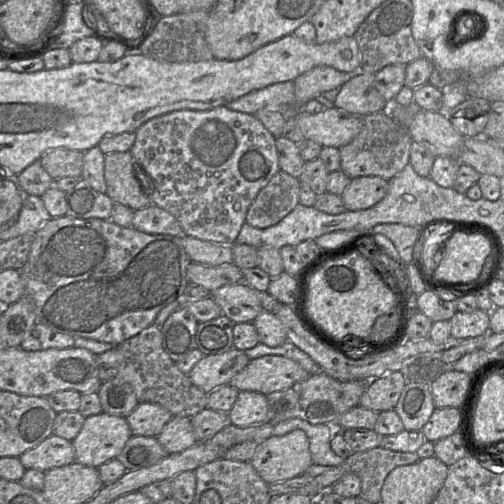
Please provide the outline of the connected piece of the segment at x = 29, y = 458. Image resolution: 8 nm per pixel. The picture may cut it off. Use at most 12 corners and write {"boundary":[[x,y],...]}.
{"boundary":[[53,434],[18,458],[45,473],[73,463],[72,441]]}

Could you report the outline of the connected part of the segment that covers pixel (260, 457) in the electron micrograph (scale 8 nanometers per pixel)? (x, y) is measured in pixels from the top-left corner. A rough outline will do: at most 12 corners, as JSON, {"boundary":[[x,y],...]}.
{"boundary":[[301,429],[258,444],[250,463],[267,484],[313,464]]}

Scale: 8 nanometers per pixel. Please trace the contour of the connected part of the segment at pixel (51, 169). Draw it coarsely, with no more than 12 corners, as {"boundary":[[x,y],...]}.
{"boundary":[[56,148],[39,161],[53,180],[81,178],[84,152]]}

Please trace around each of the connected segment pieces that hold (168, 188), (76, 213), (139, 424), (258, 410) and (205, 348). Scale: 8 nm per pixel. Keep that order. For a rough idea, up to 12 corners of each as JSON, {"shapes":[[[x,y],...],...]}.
{"shapes":[[[226,106],[151,118],[129,151],[182,235],[233,245],[280,170]],[[83,180],[65,192],[65,216],[110,220],[115,205]],[[139,402],[126,420],[132,435],[156,437],[173,414]],[[239,391],[228,412],[247,427],[268,421],[268,401],[257,391]],[[226,315],[199,322],[197,349],[204,355],[234,347],[235,322]]]}

